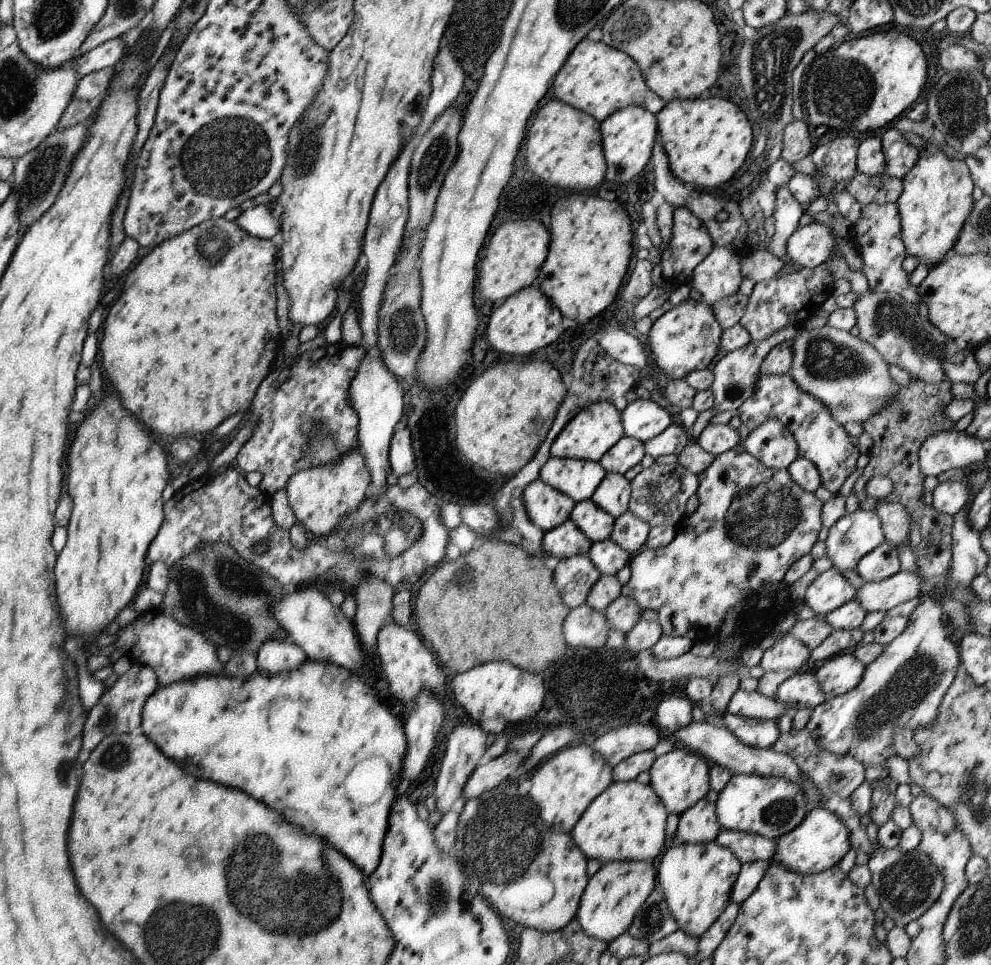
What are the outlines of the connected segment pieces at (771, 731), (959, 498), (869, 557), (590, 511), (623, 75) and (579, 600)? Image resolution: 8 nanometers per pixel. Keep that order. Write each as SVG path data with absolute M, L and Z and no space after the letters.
M728 712L724 713L723 720L728 730L746 746L772 749L780 738L777 721L740 718Z
M946 481L938 483L933 490L933 507L938 513L950 516L958 514L968 504L968 486L965 481Z
M884 543L863 556L855 570L864 582L880 582L900 572L900 558L895 546Z
M592 499L577 502L569 518L593 542L611 538L615 518Z
M587 38L576 45L553 78L551 86L556 99L590 114L599 123L630 105L643 106L652 114L658 114L665 105L662 98L646 86L644 75L635 60L602 41L595 42Z
M588 554L574 555L553 565L554 584L570 609L587 602L591 588L601 577Z

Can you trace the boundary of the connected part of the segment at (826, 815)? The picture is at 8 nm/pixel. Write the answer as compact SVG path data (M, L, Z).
M811 805L806 818L792 832L780 836L775 841L776 848L774 848L772 862L782 864L786 870L804 876L818 874L838 865L851 848L850 832L846 824L836 814L818 805Z

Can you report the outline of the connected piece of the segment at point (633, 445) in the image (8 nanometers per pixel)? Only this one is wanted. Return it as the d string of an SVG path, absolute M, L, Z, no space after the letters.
M624 435L599 460L607 473L625 474L644 458L645 448L643 442L634 437Z

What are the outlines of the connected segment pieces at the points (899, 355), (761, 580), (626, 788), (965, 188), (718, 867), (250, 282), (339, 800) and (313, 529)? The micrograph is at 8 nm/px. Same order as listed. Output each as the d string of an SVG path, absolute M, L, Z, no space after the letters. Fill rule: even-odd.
M868 289L853 306L856 312L859 337L874 346L888 363L906 370L914 380L940 384L949 380L942 370L944 348L951 339L942 334L929 320L922 319L918 308L894 293Z
M738 443L738 446L731 448L728 452L716 456L714 462L702 474L698 474L698 482L700 482L696 492L699 502L698 508L692 514L686 515L680 520L678 527L676 527L676 536L668 546L656 550L642 548L640 554L631 557L629 561L631 570L630 580L628 580L626 586L621 586L622 594L624 596L632 596L642 609L652 608L652 610L658 612L658 621L664 636L682 636L682 638L689 638L693 643L704 640L718 641L722 624L724 624L724 618L726 618L726 612L734 610L738 604L742 604L747 599L746 596L754 595L754 592L758 592L762 586L782 581L794 562L802 558L802 556L806 556L806 554L811 554L812 546L818 540L818 534L820 534L820 529L823 527L821 521L823 502L814 493L802 490L790 478L787 469L774 470L764 466L762 462L746 452L742 443Z
M634 779L613 782L590 803L571 830L572 840L587 856L602 864L614 861L649 861L662 852L666 840L668 811L650 784Z
M927 144L928 149L920 150L918 162L902 179L903 191L896 203L906 254L931 267L942 262L942 258L958 242L966 218L974 208L974 183L965 160L948 158L936 144Z
M715 840L702 844L677 842L660 858L657 889L662 892L679 928L686 934L700 937L728 906L740 871L741 862L734 853Z
M220 218L217 221L208 219L177 237L163 241L146 257L139 257L138 264L133 265L126 272L125 277L120 298L112 303L108 317L105 318L100 354L102 354L104 368L108 370L112 380L120 386L122 394L126 394L122 398L122 404L126 406L126 410L136 412L134 414L136 418L144 420L148 428L160 432L162 436L184 432L188 436L201 438L205 434L210 434L230 416L236 416L236 413L251 408L252 403L257 399L261 383L268 381L276 354L280 354L278 344L282 342L276 320L276 286L274 286L276 284L276 246L272 244L272 241L254 237L238 222L230 221L230 218ZM130 374L138 378L140 386L130 384L130 378L128 378Z
M306 660L302 666L290 670L290 672L280 672L280 674L268 674L268 672L254 672L250 678L226 678L226 674L212 676L212 674L202 674L194 676L190 680L180 680L168 686L159 687L157 692L146 702L146 718L141 718L140 732L144 733L170 760L174 760L178 766L186 766L190 774L196 774L196 778L208 778L226 786L240 788L248 794L252 794L254 799L268 804L276 812L286 818L286 822L300 826L308 834L316 834L326 840L328 846L336 848L346 855L361 871L363 875L370 876L376 870L380 856L382 856L383 840L388 830L388 816L395 803L396 788L401 782L402 762L408 748L404 725L386 706L382 704L382 695L372 688L361 676L352 673L342 666L330 664L328 662L314 662Z
M356 447L356 450L350 450L332 464L301 470L286 485L288 502L295 519L312 539L340 530L342 520L350 512L358 510L358 506L365 501L371 487L370 471L366 468L366 459L358 452L359 449L361 448Z

